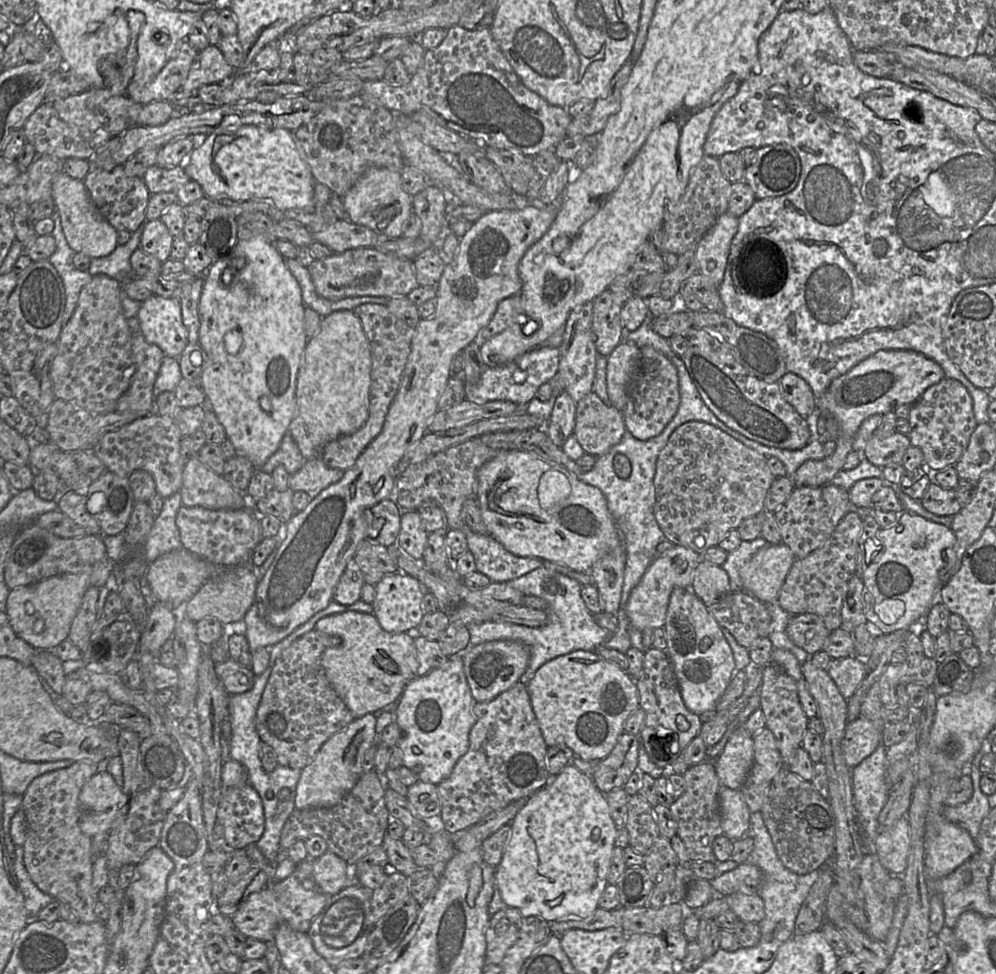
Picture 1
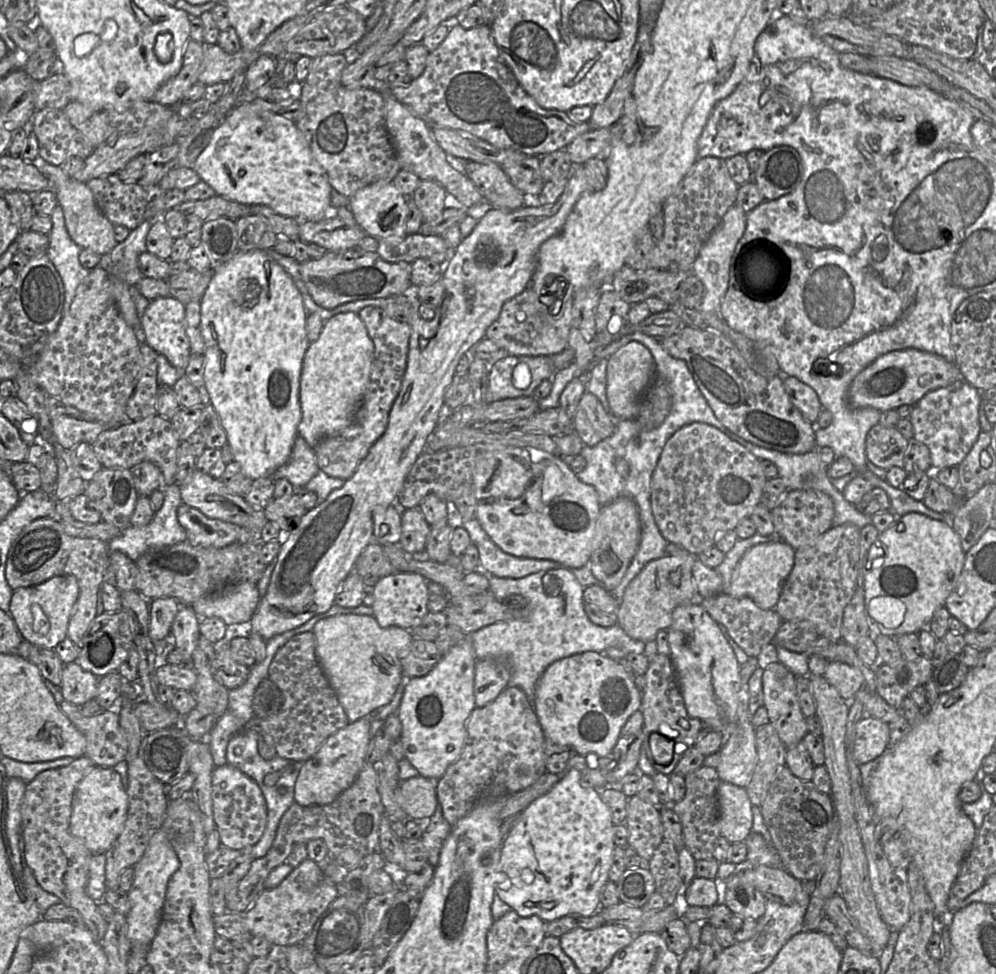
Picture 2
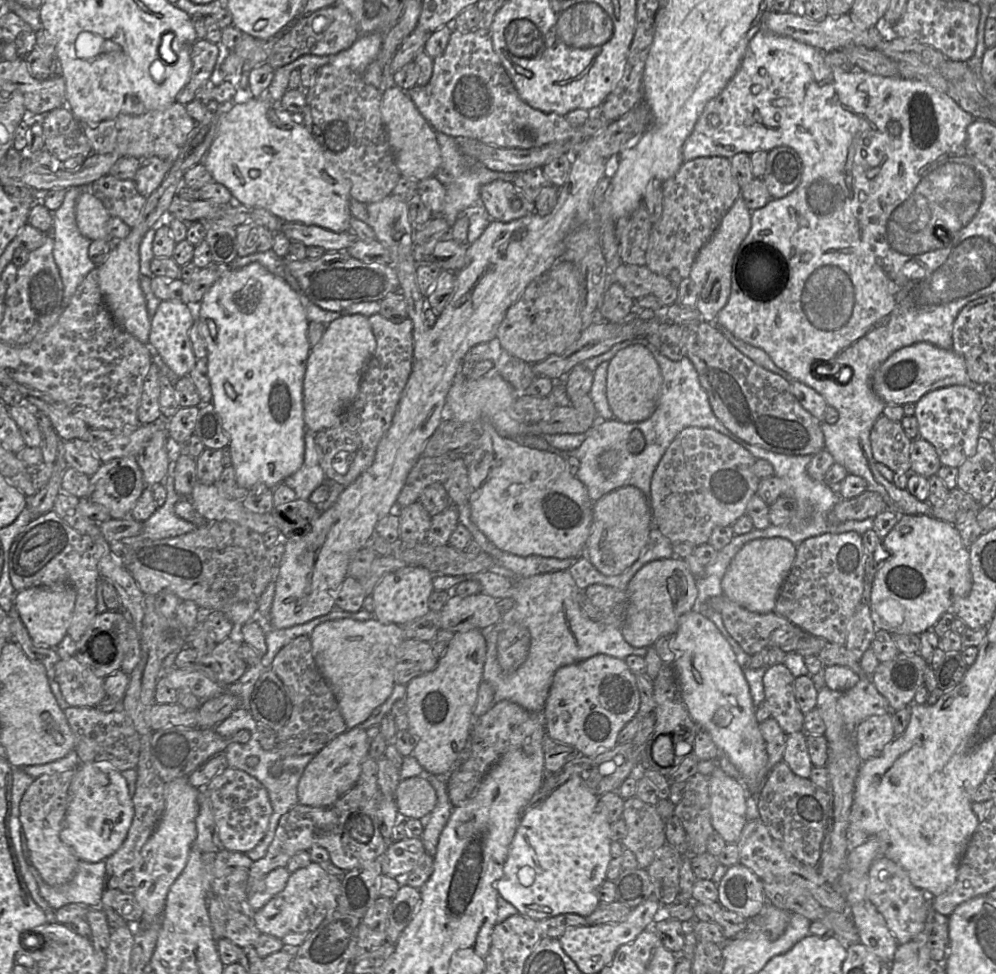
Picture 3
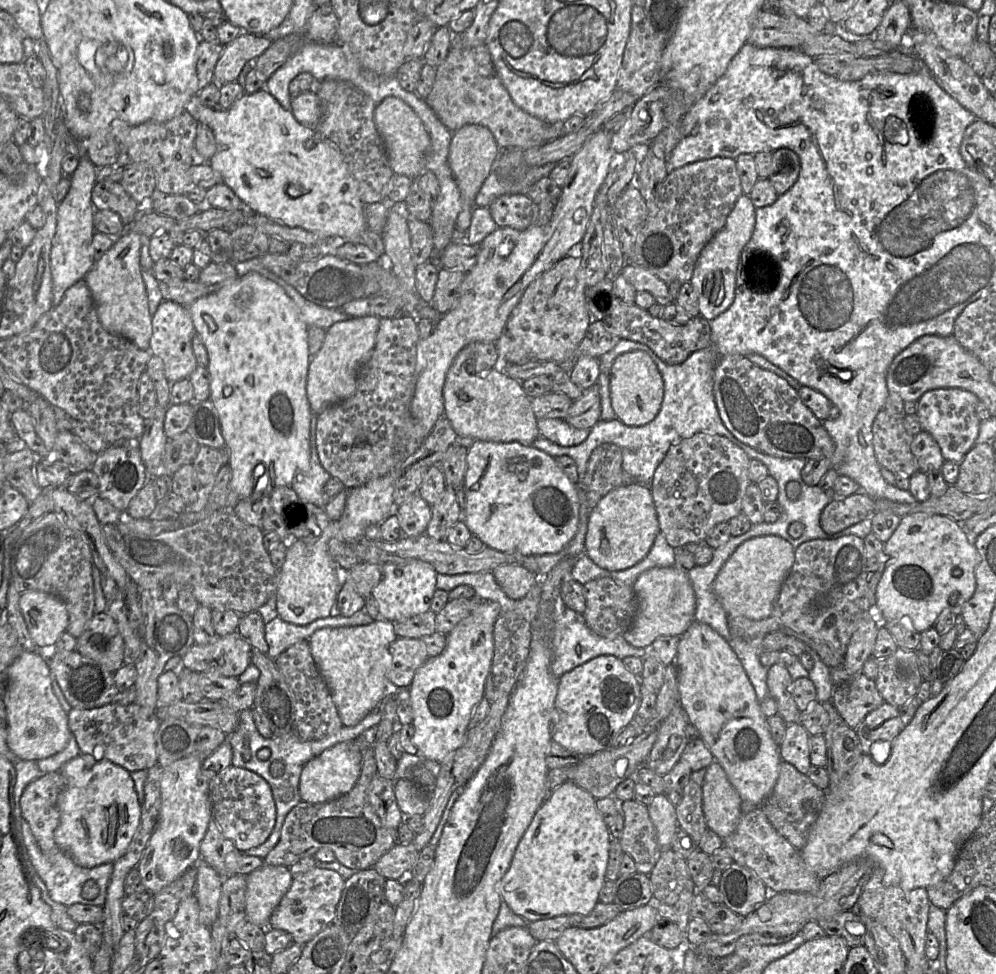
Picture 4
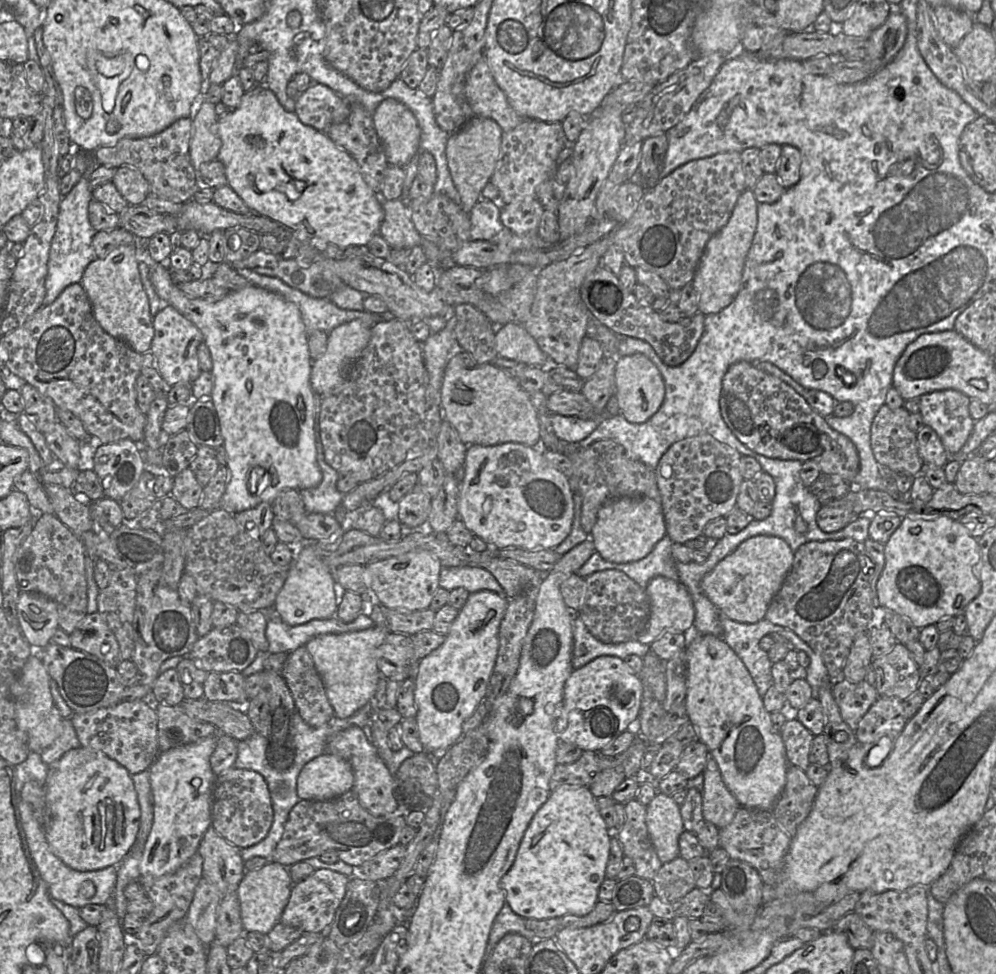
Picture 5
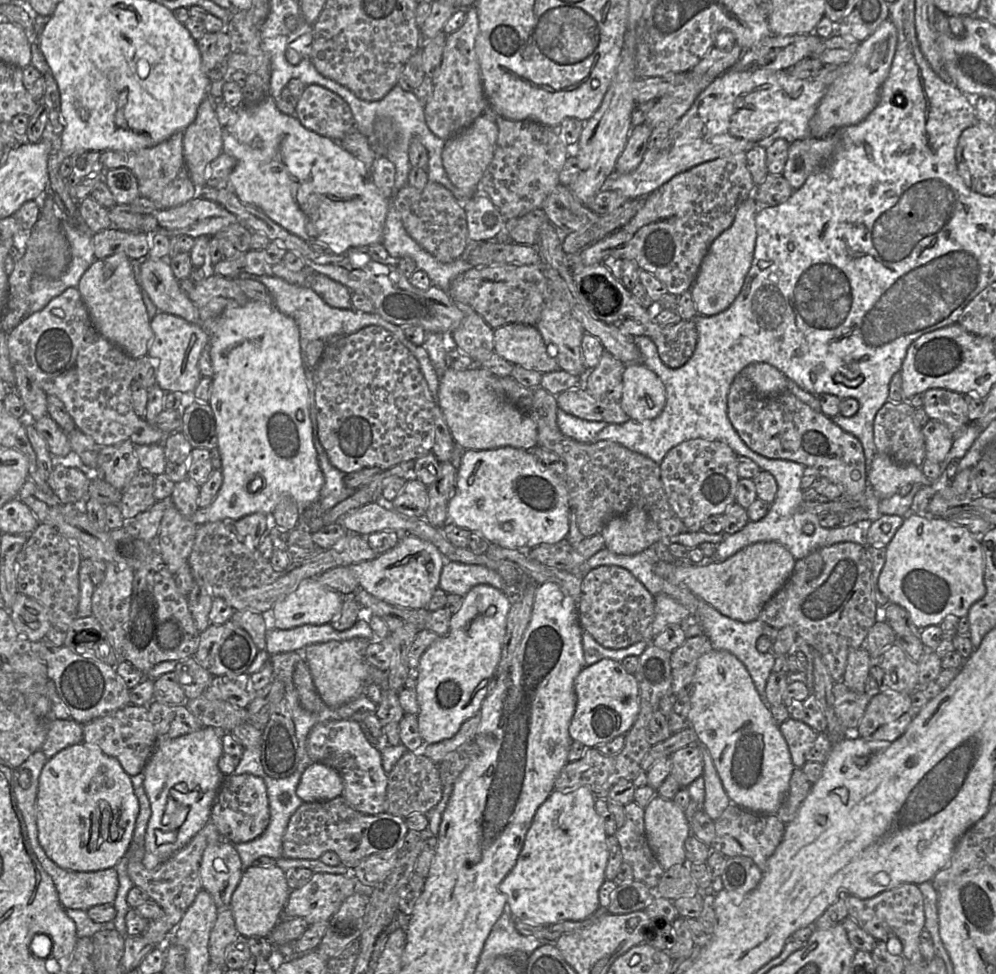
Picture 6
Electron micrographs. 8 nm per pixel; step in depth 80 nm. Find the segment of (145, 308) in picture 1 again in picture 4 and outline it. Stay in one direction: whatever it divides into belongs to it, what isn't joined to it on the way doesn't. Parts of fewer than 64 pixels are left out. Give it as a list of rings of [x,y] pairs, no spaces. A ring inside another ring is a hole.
[[[163,300],[152,316],[151,354],[159,357],[164,365],[164,373],[170,383],[188,378],[198,366],[192,349],[192,339],[196,331],[185,306],[170,300]]]

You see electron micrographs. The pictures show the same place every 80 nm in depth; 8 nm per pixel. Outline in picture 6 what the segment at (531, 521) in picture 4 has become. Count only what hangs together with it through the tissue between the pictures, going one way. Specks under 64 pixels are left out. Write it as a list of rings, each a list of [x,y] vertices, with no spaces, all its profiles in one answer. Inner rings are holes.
[[[510,446],[464,450],[456,473],[455,492],[447,507],[449,523],[481,534],[490,544],[518,550],[530,550],[566,538],[569,532],[569,512],[569,495],[561,476],[541,466],[531,451]]]

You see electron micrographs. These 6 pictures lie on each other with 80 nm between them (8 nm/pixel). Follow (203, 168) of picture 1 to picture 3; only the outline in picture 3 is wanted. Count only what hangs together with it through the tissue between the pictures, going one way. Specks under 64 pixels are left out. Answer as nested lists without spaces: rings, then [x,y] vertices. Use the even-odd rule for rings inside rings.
[[[266,95],[243,96],[222,114],[217,134],[201,163],[213,181],[228,188],[234,201],[240,204],[263,208],[286,222],[315,225],[336,233],[350,231],[350,180],[326,158],[301,121]]]

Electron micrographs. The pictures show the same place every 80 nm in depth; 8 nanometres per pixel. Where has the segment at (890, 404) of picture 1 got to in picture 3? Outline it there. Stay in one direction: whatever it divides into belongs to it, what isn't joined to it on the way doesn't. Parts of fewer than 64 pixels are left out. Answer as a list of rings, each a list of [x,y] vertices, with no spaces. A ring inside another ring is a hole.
[[[918,342],[894,352],[873,376],[873,388],[886,404],[917,403],[930,391],[953,385],[978,387],[969,378],[965,360],[954,350],[939,348],[928,342]]]

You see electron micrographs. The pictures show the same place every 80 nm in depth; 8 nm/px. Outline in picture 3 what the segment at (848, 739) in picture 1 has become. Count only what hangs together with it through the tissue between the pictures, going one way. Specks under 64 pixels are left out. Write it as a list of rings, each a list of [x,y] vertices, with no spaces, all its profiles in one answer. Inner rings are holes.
[[[891,712],[870,716],[855,727],[855,744],[863,762],[879,756],[894,738]]]

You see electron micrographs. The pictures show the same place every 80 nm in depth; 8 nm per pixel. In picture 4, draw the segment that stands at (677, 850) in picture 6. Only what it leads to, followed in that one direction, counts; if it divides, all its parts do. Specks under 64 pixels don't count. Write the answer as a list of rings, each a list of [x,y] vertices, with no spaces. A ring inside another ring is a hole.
[[[656,794],[647,807],[650,819],[656,830],[659,846],[662,850],[671,848],[672,838],[678,827],[675,806],[665,794]]]

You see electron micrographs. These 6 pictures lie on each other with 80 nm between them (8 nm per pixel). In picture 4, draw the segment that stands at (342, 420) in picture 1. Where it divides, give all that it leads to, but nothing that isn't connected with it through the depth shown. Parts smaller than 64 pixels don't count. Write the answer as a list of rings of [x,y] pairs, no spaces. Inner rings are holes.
[[[370,314],[339,321],[326,330],[320,350],[310,360],[307,374],[306,394],[312,415],[319,415],[329,406],[344,401],[355,393],[359,373],[373,352],[379,322],[379,317]]]

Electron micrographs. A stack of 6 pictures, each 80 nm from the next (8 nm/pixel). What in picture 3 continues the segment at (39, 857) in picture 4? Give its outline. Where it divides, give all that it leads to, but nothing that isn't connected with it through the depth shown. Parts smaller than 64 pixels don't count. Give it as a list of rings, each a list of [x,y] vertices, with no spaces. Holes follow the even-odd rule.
[[[22,830],[22,845],[25,860],[29,870],[39,886],[41,897],[48,905],[57,910],[68,904],[82,903],[89,907],[101,907],[106,876],[106,860],[96,863],[79,861],[74,877],[63,885],[50,886],[44,882],[39,871],[34,868],[30,860],[30,851],[25,833]]]

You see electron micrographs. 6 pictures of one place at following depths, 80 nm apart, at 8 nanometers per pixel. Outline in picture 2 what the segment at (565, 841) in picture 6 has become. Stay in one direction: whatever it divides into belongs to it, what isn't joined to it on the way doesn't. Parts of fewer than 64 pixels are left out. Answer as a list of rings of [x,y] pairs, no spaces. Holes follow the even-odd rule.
[[[577,769],[569,770],[549,792],[537,798],[516,818],[503,840],[495,874],[495,892],[521,917],[538,916],[545,922],[569,914],[591,916],[600,909],[600,894],[608,882],[613,861],[614,827],[600,791],[589,785]]]

